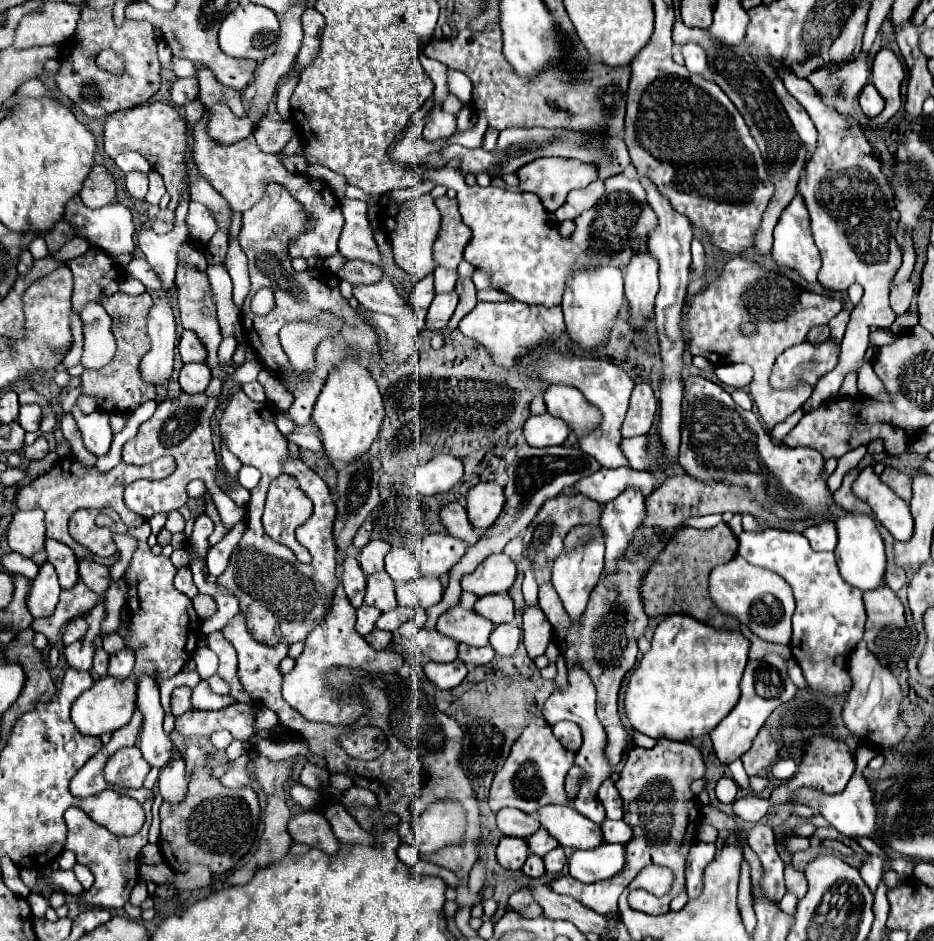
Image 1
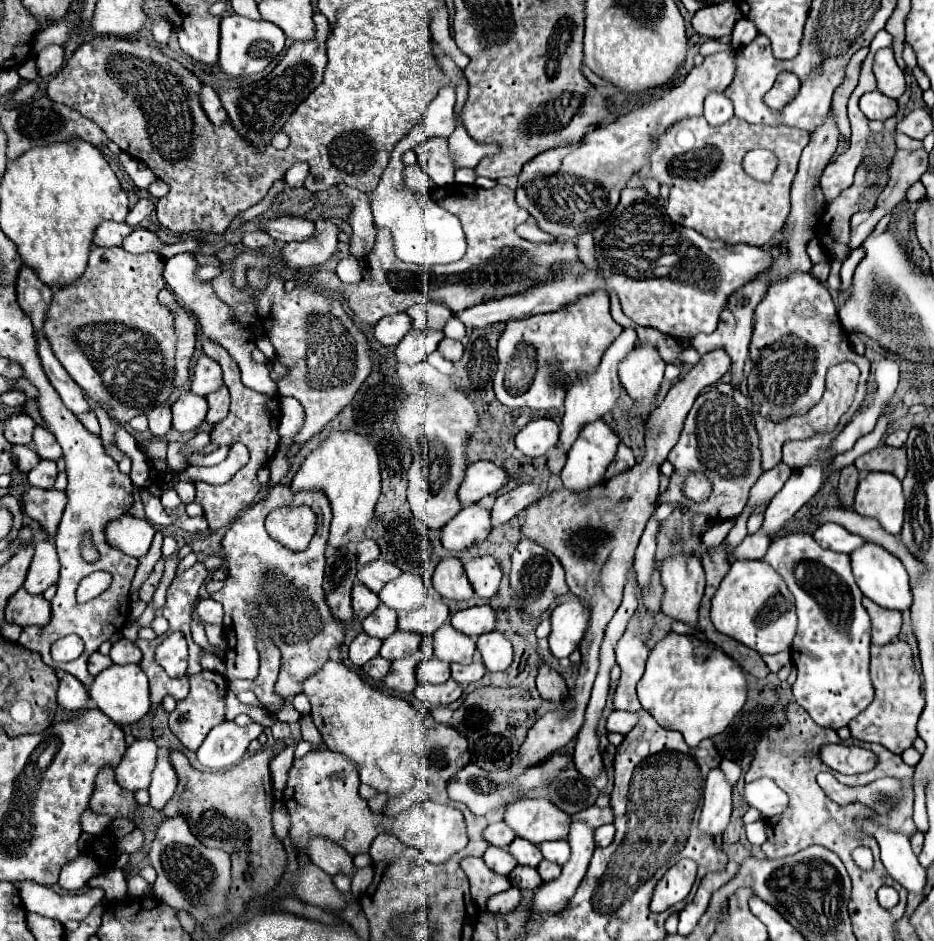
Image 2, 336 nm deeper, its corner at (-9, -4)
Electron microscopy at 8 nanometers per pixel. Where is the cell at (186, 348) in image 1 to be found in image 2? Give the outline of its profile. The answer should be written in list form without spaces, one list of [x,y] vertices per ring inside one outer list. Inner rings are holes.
[[[205,353],[197,355],[197,361],[193,365],[193,375],[191,375],[191,391],[197,395],[207,397],[211,391],[223,385],[223,375],[221,367],[217,361],[207,357]]]

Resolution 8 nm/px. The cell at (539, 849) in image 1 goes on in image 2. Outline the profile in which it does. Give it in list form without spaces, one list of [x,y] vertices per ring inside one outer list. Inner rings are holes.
[[[519,837],[509,845],[509,853],[517,859],[519,865],[529,865],[529,867],[537,867],[543,859],[537,845],[533,845],[525,839],[519,839]]]

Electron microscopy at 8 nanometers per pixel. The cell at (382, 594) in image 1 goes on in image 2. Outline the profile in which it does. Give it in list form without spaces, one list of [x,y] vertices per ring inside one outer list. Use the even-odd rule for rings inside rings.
[[[383,603],[363,621],[363,629],[367,635],[377,639],[387,639],[397,629],[397,613]]]

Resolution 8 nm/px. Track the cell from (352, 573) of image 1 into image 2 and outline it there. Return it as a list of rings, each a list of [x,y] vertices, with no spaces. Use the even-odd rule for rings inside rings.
[[[355,583],[353,587],[353,611],[357,619],[365,619],[371,611],[375,611],[379,605],[379,597],[377,593],[369,591],[365,585]]]

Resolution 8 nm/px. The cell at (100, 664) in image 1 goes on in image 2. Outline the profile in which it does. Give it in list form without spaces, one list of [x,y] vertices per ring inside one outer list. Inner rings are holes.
[[[95,651],[91,657],[89,657],[89,673],[91,675],[99,675],[103,669],[107,669],[113,661],[109,659],[109,655],[101,655],[99,651]]]

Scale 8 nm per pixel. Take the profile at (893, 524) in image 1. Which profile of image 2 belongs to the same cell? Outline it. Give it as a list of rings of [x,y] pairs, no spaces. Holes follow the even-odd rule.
[[[867,473],[859,479],[853,509],[865,517],[875,517],[889,533],[901,533],[905,519],[901,481],[889,473]]]

